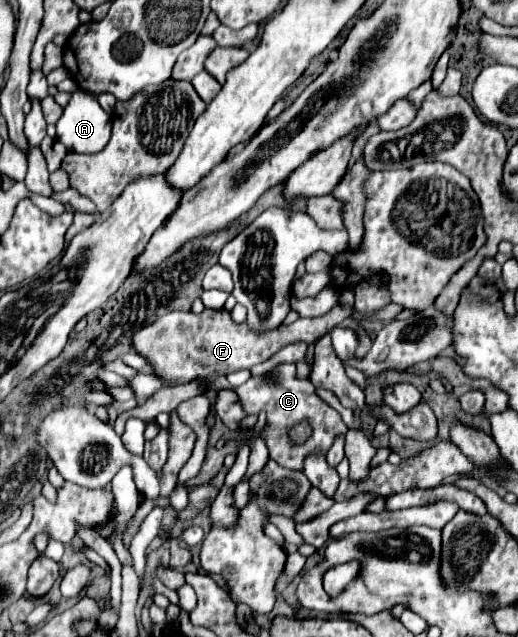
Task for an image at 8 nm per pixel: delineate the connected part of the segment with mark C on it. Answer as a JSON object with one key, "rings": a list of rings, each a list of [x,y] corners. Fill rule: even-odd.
{"rings":[[[285,363],[285,365],[277,365],[275,377],[273,377],[273,385],[265,383],[263,377],[253,377],[249,379],[249,383],[245,383],[245,387],[237,387],[237,395],[241,399],[241,403],[245,405],[245,411],[249,415],[259,415],[261,411],[267,413],[267,429],[263,433],[265,443],[269,445],[269,455],[273,461],[277,461],[281,467],[285,469],[293,469],[293,471],[303,471],[303,463],[307,457],[311,457],[313,453],[327,453],[329,447],[333,445],[335,437],[345,435],[347,427],[341,421],[339,413],[335,409],[331,409],[327,403],[323,403],[317,395],[315,395],[315,387],[309,379],[299,379],[295,373],[295,365]],[[307,421],[313,429],[313,435],[303,443],[303,445],[291,445],[291,441],[287,439],[287,429],[293,427],[295,423]]]}

